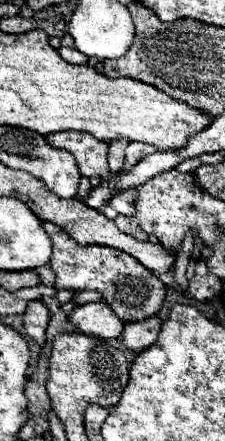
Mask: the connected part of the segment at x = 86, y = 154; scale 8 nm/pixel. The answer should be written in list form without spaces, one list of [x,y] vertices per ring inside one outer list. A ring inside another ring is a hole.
[[[56,132],[48,134],[46,140],[54,148],[72,152],[82,174],[98,174],[100,180],[108,179],[111,173],[107,162],[108,142],[100,142],[86,132]]]

